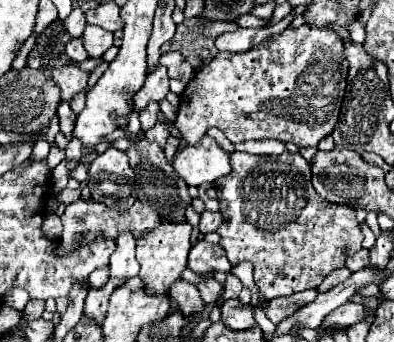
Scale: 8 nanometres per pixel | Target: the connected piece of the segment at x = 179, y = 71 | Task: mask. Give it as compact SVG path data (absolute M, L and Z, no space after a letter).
M166 53L160 57L156 67L166 67L168 69L168 77L170 79L180 79L182 83L188 83L194 75L194 71L190 69L190 65L186 65L184 57L180 53Z

